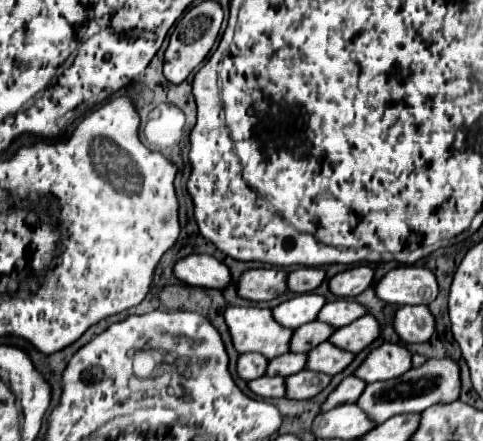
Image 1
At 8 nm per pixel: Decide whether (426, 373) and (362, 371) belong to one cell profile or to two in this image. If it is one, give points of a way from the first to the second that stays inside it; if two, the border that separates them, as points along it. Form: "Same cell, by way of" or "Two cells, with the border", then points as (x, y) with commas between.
Two cells, with the border (367, 383), (393, 380), (393, 378), (400, 378), (403, 374), (405, 374), (405, 372), (408, 372), (412, 367)

